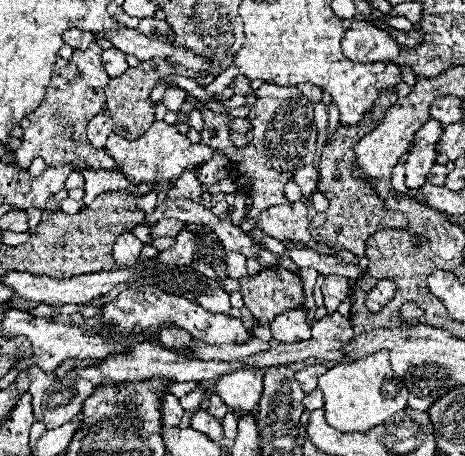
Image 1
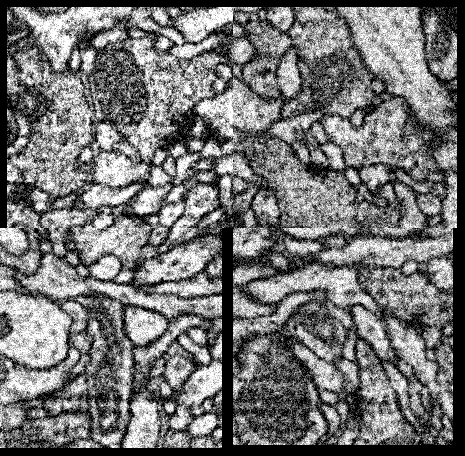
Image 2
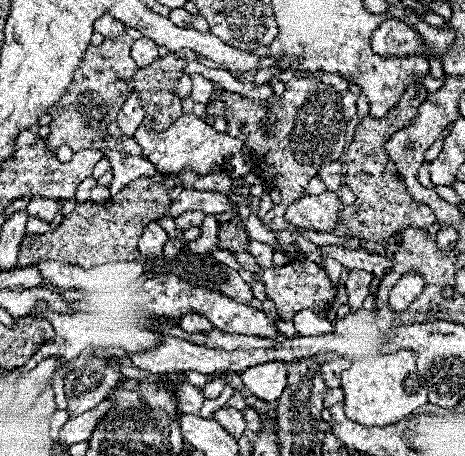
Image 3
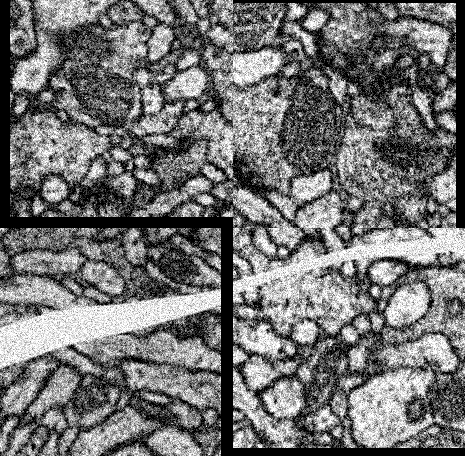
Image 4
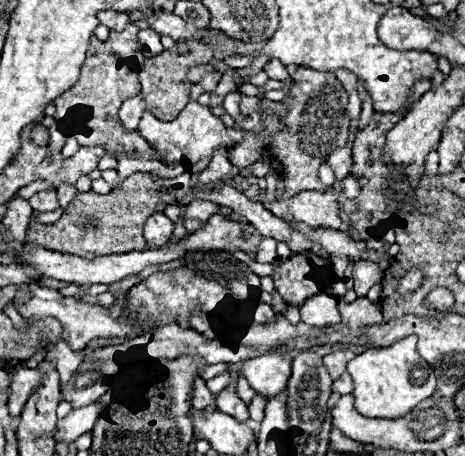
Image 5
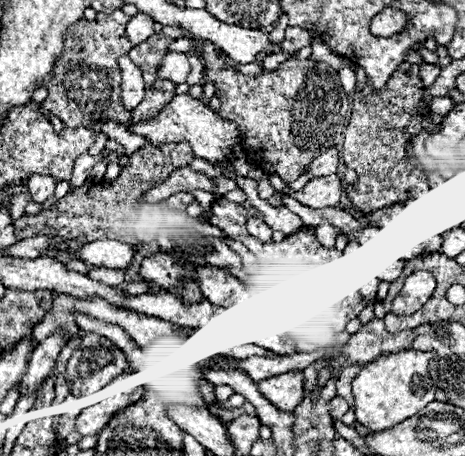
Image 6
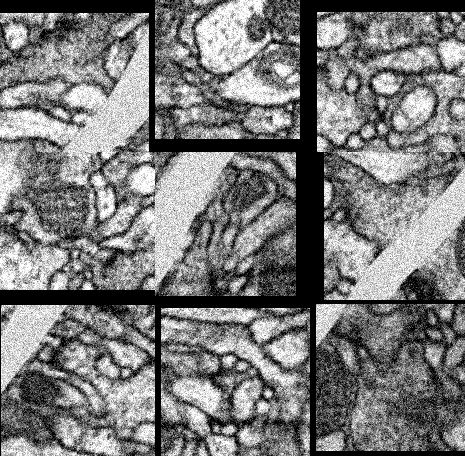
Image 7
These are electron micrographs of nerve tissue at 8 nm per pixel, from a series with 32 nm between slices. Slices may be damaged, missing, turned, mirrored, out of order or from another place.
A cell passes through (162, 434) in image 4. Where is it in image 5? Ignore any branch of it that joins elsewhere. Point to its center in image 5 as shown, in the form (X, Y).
(231, 438)

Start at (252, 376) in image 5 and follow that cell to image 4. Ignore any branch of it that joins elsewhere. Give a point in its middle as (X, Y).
(287, 400)

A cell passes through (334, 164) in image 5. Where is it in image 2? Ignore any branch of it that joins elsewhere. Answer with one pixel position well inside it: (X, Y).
(106, 138)

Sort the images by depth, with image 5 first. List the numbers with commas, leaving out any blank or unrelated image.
5, 1, 3, 2, 6, 7, 4

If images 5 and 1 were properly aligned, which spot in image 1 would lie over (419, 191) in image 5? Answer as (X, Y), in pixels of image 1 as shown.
(387, 204)

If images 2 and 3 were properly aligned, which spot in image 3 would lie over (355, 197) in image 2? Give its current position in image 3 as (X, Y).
(62, 230)

